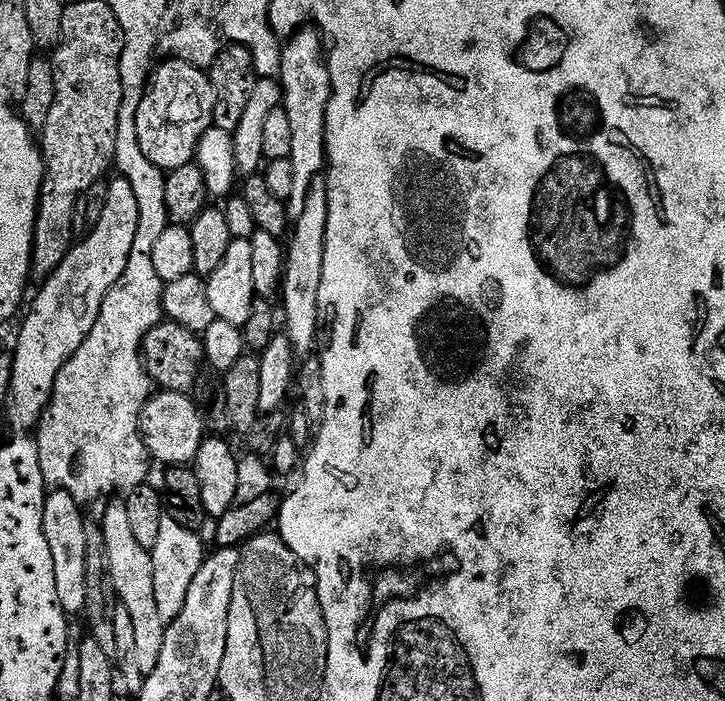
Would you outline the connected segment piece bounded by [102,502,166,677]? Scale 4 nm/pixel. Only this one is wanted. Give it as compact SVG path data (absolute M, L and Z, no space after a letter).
M126 503L111 504L107 505L109 508L105 510L102 519L106 550L110 554L110 578L119 603L130 610L130 622L134 622L136 635L138 670L142 670L142 674L147 677L158 666L166 627L162 614L158 614L158 602L154 600L154 562L151 551L141 546L138 538L134 538L130 517L126 514Z

